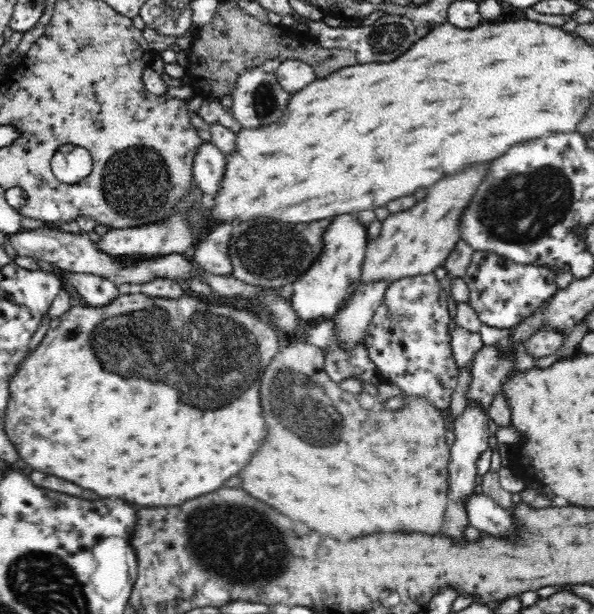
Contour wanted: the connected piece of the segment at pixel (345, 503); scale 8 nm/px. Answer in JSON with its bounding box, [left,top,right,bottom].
[242,339,449,541]

